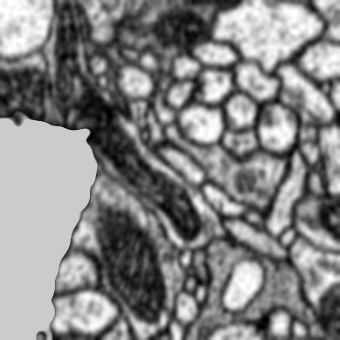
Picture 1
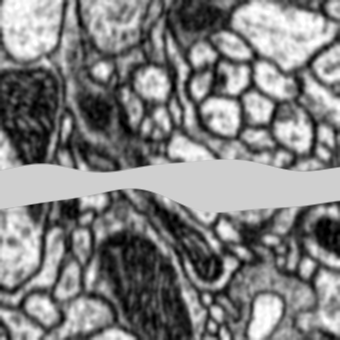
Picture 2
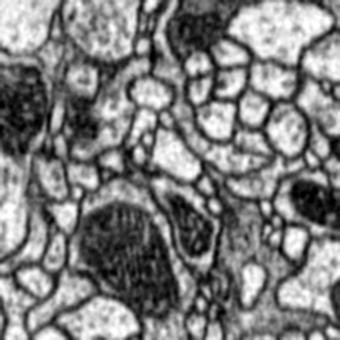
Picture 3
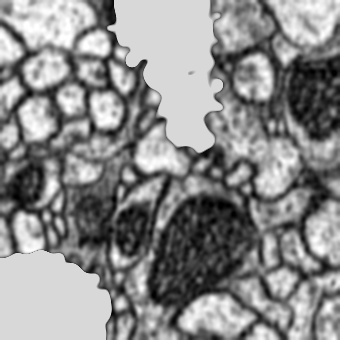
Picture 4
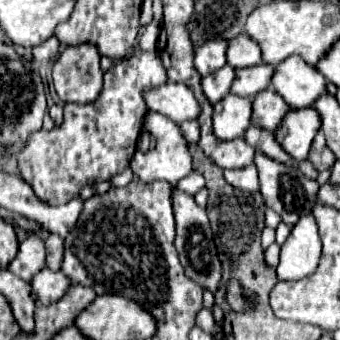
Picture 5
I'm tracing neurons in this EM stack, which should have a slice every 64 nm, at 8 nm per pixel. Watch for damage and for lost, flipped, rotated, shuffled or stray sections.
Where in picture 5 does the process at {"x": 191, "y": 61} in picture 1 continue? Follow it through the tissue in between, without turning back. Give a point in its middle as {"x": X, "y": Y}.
{"x": 211, "y": 56}

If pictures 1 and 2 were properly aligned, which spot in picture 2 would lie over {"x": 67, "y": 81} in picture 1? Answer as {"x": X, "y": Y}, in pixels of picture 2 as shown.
{"x": 75, "y": 84}

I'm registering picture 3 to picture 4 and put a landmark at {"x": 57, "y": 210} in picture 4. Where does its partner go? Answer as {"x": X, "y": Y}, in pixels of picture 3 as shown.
{"x": 269, "y": 221}

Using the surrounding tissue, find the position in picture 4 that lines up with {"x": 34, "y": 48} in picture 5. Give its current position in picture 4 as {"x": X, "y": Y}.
{"x": 299, "y": 46}

